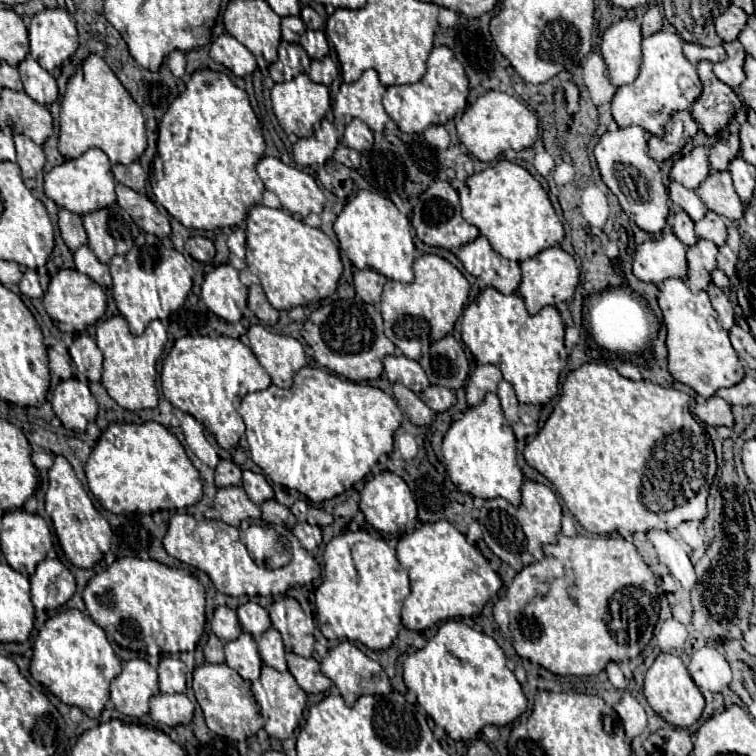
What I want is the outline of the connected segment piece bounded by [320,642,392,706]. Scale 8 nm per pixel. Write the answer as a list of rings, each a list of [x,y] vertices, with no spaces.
[[[342,642],[334,650],[330,650],[320,666],[322,666],[322,672],[338,688],[338,692],[344,698],[346,706],[354,706],[356,700],[364,694],[390,694],[392,692],[392,684],[390,684],[390,678],[386,676],[384,668],[376,660],[368,658],[362,650],[352,646],[350,642]]]

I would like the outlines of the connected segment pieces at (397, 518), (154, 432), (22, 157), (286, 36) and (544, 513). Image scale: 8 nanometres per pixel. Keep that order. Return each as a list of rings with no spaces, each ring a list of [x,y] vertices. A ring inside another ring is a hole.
[[[384,472],[380,476],[374,476],[366,482],[364,490],[360,492],[360,510],[362,514],[366,516],[366,520],[378,530],[378,532],[384,532],[384,534],[406,534],[406,532],[412,532],[418,524],[418,512],[416,512],[416,502],[414,502],[414,496],[408,488],[408,484],[392,474],[392,472]]]
[[[110,424],[86,462],[90,492],[110,512],[178,510],[202,498],[202,478],[180,440],[162,424]]]
[[[16,136],[14,144],[16,144],[16,152],[18,152],[18,166],[22,168],[22,178],[28,180],[28,178],[42,174],[44,164],[46,164],[44,150],[26,136]]]
[[[286,16],[282,18],[282,40],[286,42],[298,42],[302,32],[306,32],[306,26],[300,16]]]
[[[526,480],[522,486],[522,504],[514,508],[504,498],[486,500],[480,508],[480,528],[484,532],[486,546],[506,564],[510,566],[526,566],[544,558],[542,548],[546,544],[554,544],[556,536],[560,534],[560,520],[562,520],[562,506],[558,504],[556,494],[552,488],[538,484],[534,480]]]

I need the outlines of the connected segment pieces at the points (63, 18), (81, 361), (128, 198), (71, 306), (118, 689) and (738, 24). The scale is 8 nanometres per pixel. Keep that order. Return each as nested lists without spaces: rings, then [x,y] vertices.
[[[60,8],[38,12],[28,28],[30,56],[48,72],[54,72],[78,48],[74,18]]]
[[[78,336],[70,346],[70,356],[76,368],[90,380],[100,382],[102,374],[102,352],[98,350],[92,336]]]
[[[122,184],[116,186],[116,196],[118,196],[118,206],[122,210],[126,210],[132,220],[144,230],[150,232],[154,236],[158,236],[160,240],[170,236],[170,222],[166,216],[162,216],[158,212],[158,208],[142,194],[134,192],[132,188],[126,188]]]
[[[60,270],[52,280],[44,294],[44,308],[52,318],[54,326],[64,334],[80,334],[86,332],[88,326],[96,324],[106,312],[106,294],[98,284],[94,284],[88,276],[82,276],[78,270]]]
[[[128,660],[110,684],[116,710],[134,718],[148,714],[148,700],[158,692],[158,674],[146,660]]]
[[[728,4],[728,8],[714,18],[714,26],[716,26],[716,32],[718,36],[726,42],[726,40],[736,40],[740,30],[744,28],[746,24],[746,12],[734,4]]]

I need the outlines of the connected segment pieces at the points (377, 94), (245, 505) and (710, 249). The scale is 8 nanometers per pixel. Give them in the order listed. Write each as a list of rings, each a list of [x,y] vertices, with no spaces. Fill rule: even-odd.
[[[366,70],[352,84],[342,84],[334,102],[334,122],[346,126],[352,118],[360,118],[372,132],[382,132],[388,122],[382,106],[384,92],[374,70]]]
[[[242,486],[220,488],[214,498],[214,508],[220,512],[220,520],[230,526],[240,526],[246,518],[260,518],[260,508],[250,502]]]
[[[700,238],[694,246],[686,248],[686,258],[688,258],[686,284],[692,292],[700,292],[708,288],[710,272],[716,268],[716,254],[718,254],[718,246],[704,238]]]

